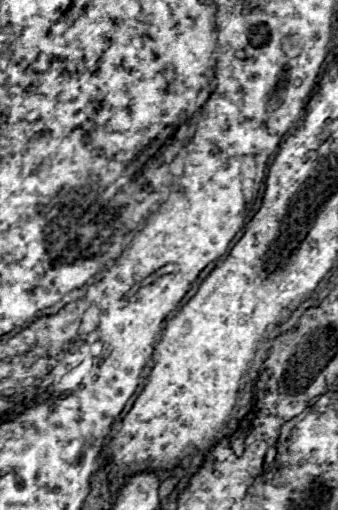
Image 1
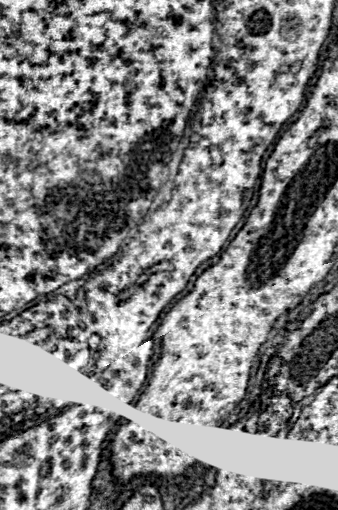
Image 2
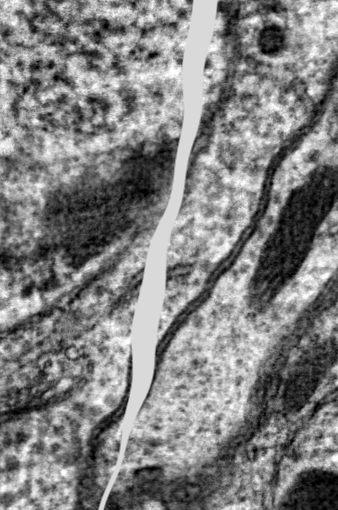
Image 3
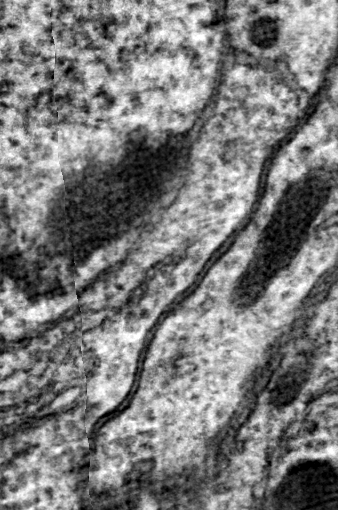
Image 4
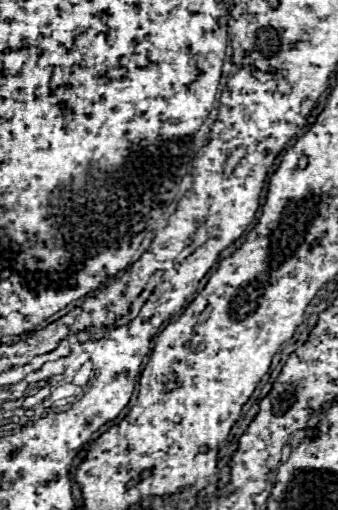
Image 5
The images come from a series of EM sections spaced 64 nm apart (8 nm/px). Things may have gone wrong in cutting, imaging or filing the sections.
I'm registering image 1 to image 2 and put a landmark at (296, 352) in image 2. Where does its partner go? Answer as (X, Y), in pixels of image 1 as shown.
(285, 369)

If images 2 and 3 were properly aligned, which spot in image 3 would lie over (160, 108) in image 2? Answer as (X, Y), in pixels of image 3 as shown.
(159, 114)

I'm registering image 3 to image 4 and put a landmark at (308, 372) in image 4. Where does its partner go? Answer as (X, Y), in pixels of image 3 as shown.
(315, 380)

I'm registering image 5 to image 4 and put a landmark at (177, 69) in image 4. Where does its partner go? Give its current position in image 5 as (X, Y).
(178, 76)

